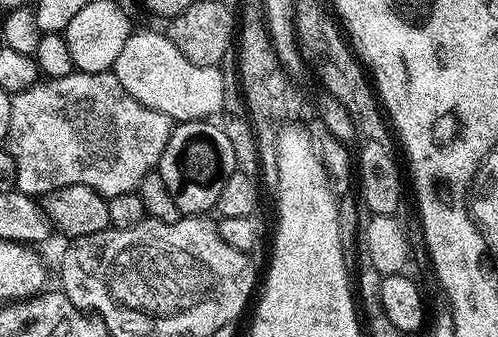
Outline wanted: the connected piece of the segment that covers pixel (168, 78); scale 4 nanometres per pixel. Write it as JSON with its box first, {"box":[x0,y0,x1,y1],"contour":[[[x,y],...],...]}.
{"box":[114,31,224,122],"contour":[[[133,31],[114,65],[114,73],[129,96],[150,110],[168,116],[172,122],[204,122],[212,118],[224,104],[224,76],[220,70],[216,66],[190,62],[190,58],[186,58],[182,50],[178,50],[178,46],[163,31]]]}

